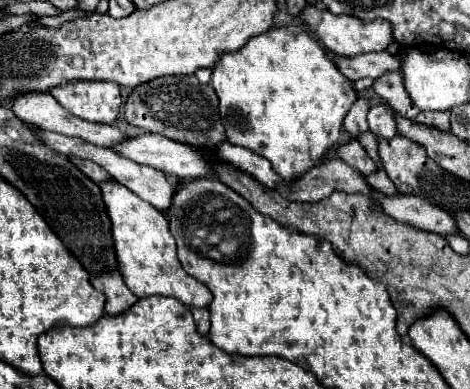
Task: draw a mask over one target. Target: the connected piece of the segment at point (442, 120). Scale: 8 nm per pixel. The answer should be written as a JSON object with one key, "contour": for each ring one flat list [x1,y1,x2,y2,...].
{"contour":[[421,111,415,119,415,123,425,123,429,127,435,127,439,131,449,131,449,113,431,113,431,111]]}

